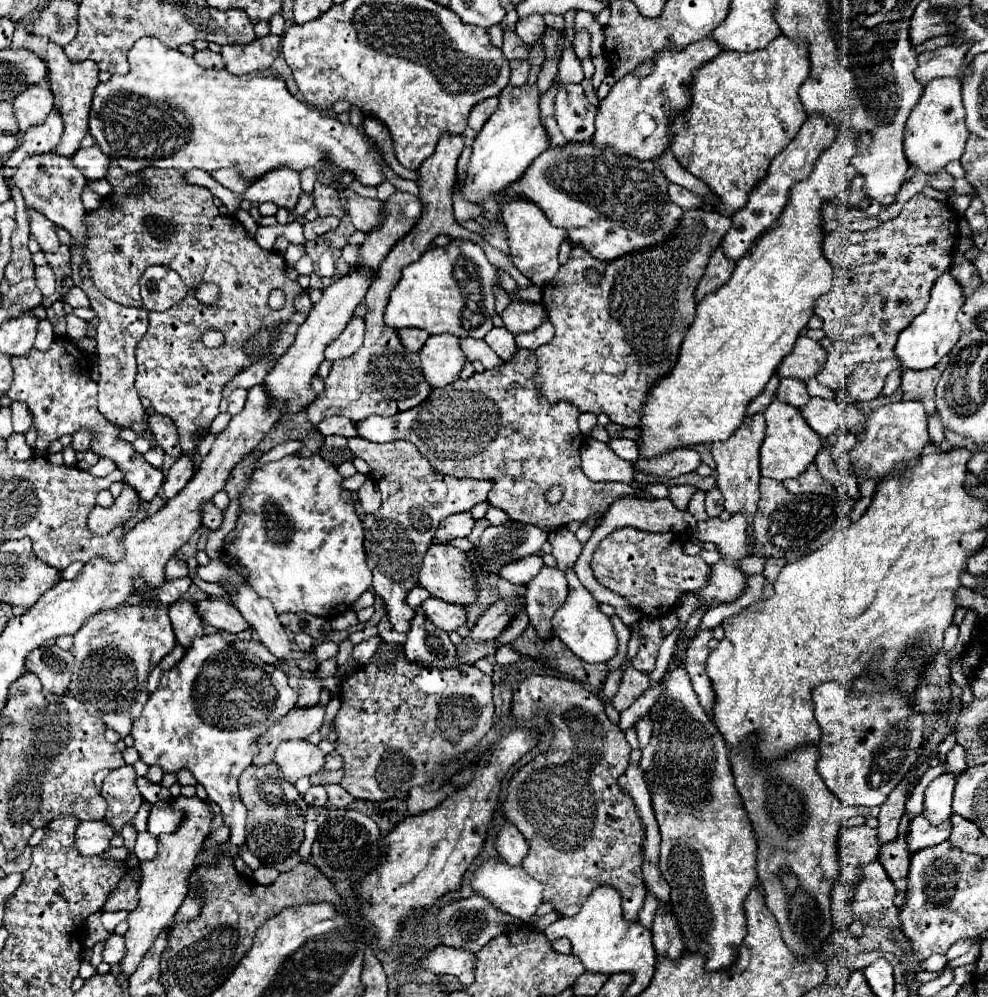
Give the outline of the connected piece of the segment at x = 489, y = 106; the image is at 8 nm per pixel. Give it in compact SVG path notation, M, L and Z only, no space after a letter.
M491 97L491 99L485 99L483 103L475 105L471 115L469 115L469 127L473 127L475 131L481 131L481 127L485 125L485 121L493 115L493 111L497 109L497 97Z

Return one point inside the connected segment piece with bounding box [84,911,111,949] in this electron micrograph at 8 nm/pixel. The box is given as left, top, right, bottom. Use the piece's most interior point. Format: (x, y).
(95, 932)

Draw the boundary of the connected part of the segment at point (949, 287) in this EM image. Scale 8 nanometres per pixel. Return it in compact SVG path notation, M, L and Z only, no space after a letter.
M947 271L943 273L935 285L931 287L931 299L921 315L913 319L913 323L899 335L899 343L895 347L899 363L907 369L929 369L935 367L959 341L961 337L961 325L957 323L957 313L963 307L965 297L959 283L955 283L955 277Z

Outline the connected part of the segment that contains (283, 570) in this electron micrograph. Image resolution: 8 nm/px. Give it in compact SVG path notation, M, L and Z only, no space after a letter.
M287 455L281 461L273 461L273 463L263 465L261 469L255 469L251 479L249 479L247 489L239 497L241 515L239 515L237 527L227 535L223 551L227 551L227 555L231 555L233 559L239 559L239 563L243 563L249 569L249 579L247 579L249 585L257 591L259 597L269 599L277 613L287 613L287 611L291 611L291 613L309 613L309 615L317 615L317 617L329 619L329 617L335 617L339 613L349 611L351 605L357 601L357 597L361 593L369 591L369 587L371 587L371 571L367 567L365 549L363 549L363 523L361 523L359 515L355 513L355 505L353 505L351 493L341 489L341 481L343 481L343 477L339 475L339 471L329 461L325 461L319 455L313 455L313 457L307 457L307 459L301 459L301 457L295 457L295 455Z

